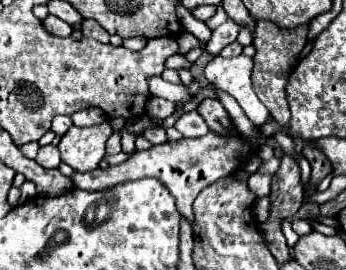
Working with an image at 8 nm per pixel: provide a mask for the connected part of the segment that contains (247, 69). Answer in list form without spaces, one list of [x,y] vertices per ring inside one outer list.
[[[246,54],[234,56],[234,58],[222,58],[216,56],[208,66],[206,66],[206,78],[212,82],[216,88],[228,92],[230,96],[236,98],[236,102],[242,106],[246,116],[256,124],[262,126],[268,120],[268,110],[266,106],[258,100],[250,74],[252,74],[252,58]]]

